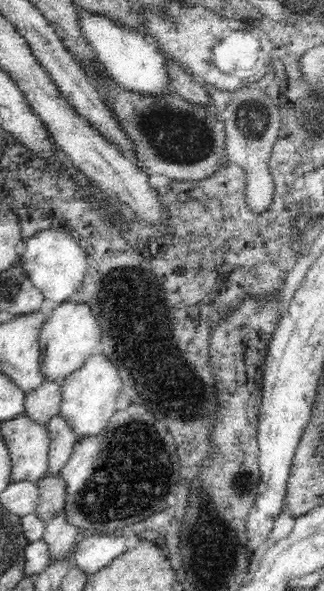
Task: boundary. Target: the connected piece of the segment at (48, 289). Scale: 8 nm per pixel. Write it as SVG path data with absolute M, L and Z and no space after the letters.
M55 229L43 230L35 233L22 242L22 255L19 257L26 276L31 283L55 304L62 304L82 284L87 264L82 247L65 231Z

